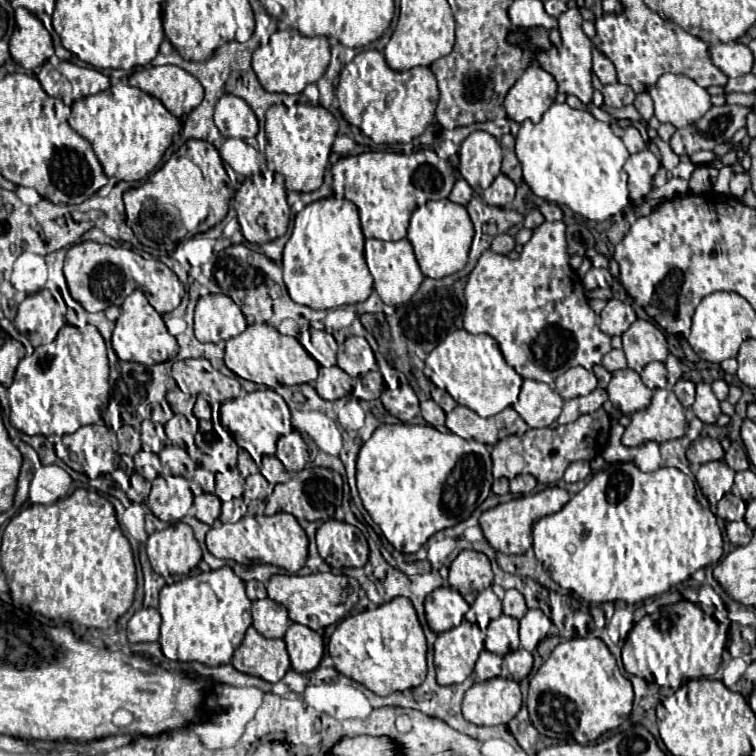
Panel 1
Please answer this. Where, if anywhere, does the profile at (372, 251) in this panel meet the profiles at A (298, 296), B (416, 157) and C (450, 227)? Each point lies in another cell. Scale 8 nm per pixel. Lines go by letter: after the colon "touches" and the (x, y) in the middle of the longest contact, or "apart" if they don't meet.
A: touches (367, 266)
B: touches (385, 240)
C: touches (415, 257)

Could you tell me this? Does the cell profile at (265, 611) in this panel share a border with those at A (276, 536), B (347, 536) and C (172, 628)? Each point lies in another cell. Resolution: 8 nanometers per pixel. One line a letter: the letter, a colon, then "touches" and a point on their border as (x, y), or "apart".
A: apart
B: apart
C: touches (251, 613)

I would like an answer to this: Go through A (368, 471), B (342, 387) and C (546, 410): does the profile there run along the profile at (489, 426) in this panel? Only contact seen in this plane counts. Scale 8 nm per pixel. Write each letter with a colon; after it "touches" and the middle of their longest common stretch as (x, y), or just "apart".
A: touches (469, 439)
B: apart
C: touches (520, 417)

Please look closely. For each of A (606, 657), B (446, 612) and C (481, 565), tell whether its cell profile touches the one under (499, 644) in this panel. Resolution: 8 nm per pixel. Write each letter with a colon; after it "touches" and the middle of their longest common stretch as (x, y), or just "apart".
A: apart
B: apart
C: apart

